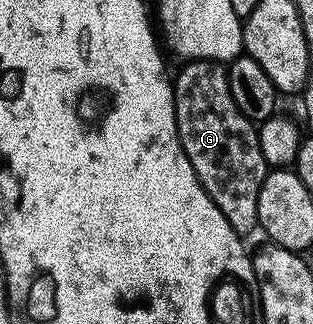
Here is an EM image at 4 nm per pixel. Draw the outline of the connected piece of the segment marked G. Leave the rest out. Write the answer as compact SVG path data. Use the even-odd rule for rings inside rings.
M195 59L183 66L180 76L174 79L176 131L180 135L180 144L186 157L190 157L190 165L194 165L198 181L214 205L222 209L222 217L226 217L242 237L248 237L258 227L258 193L270 170L262 157L257 124L234 105L234 97L230 97L228 68L223 62Z

